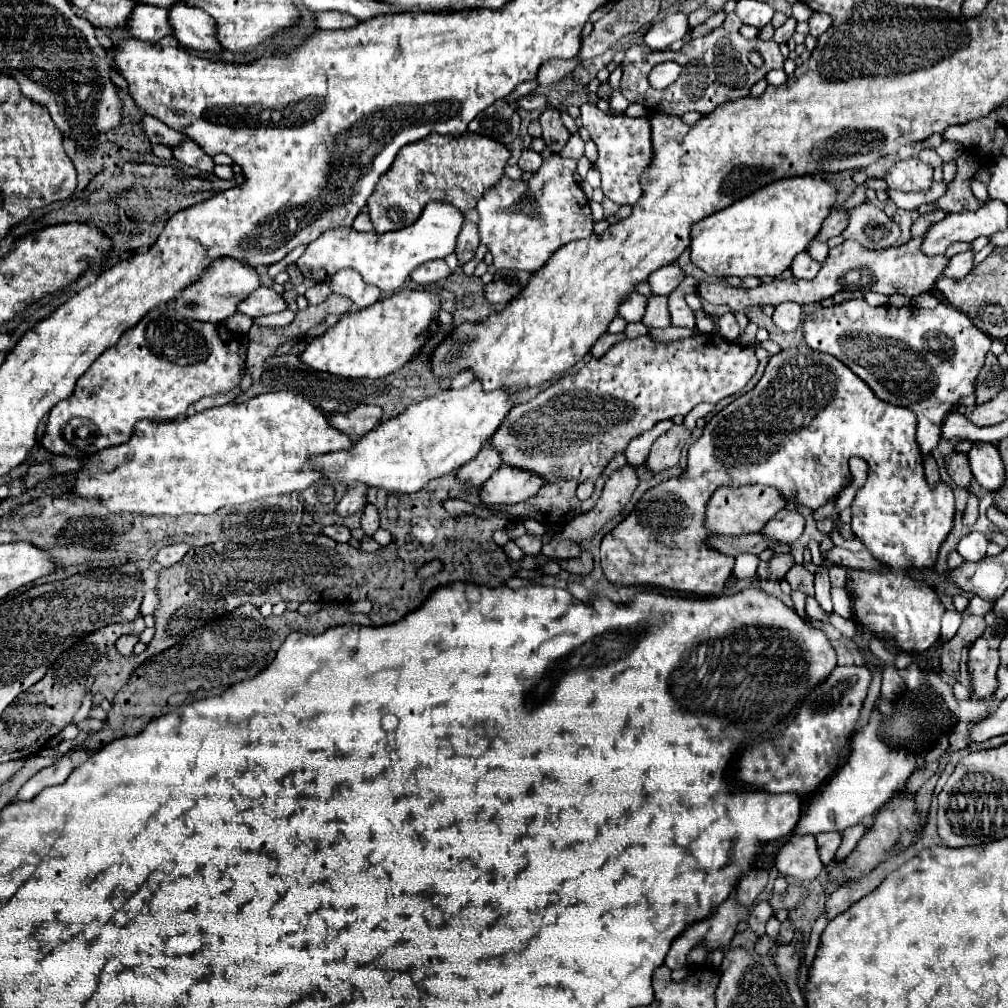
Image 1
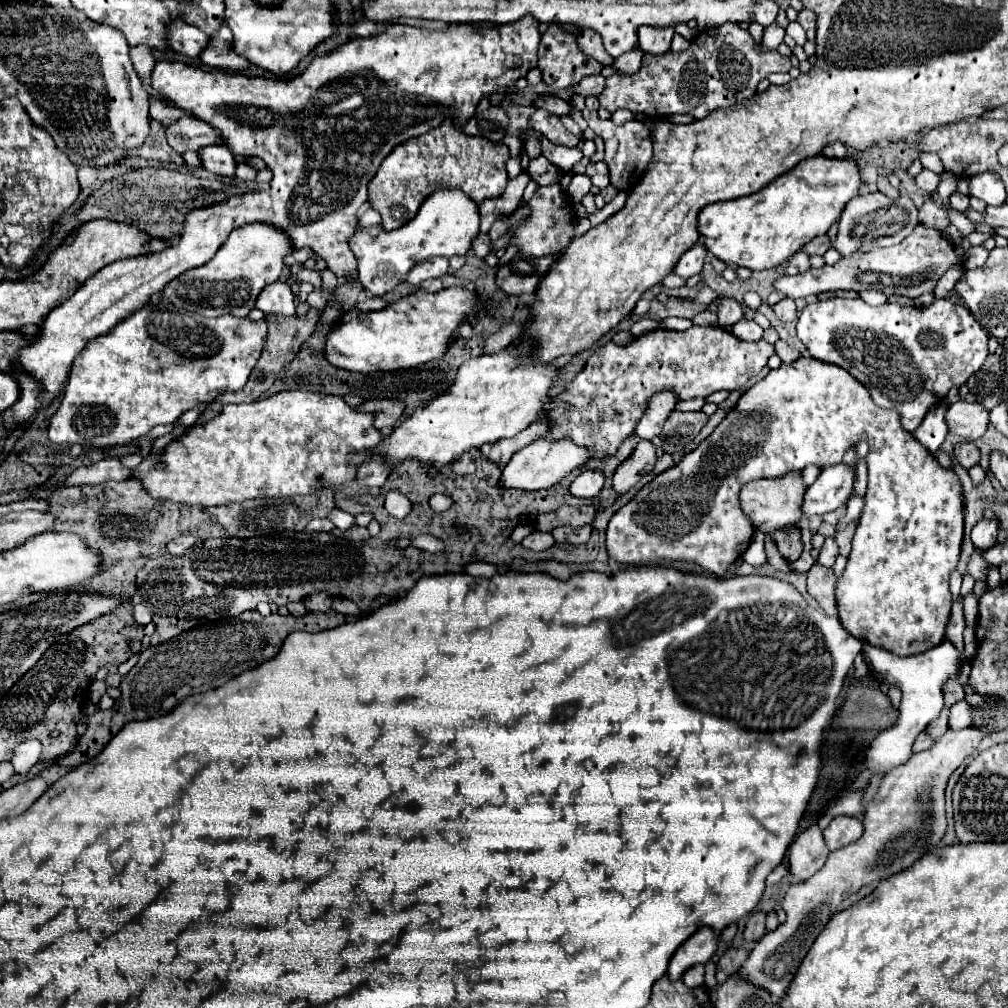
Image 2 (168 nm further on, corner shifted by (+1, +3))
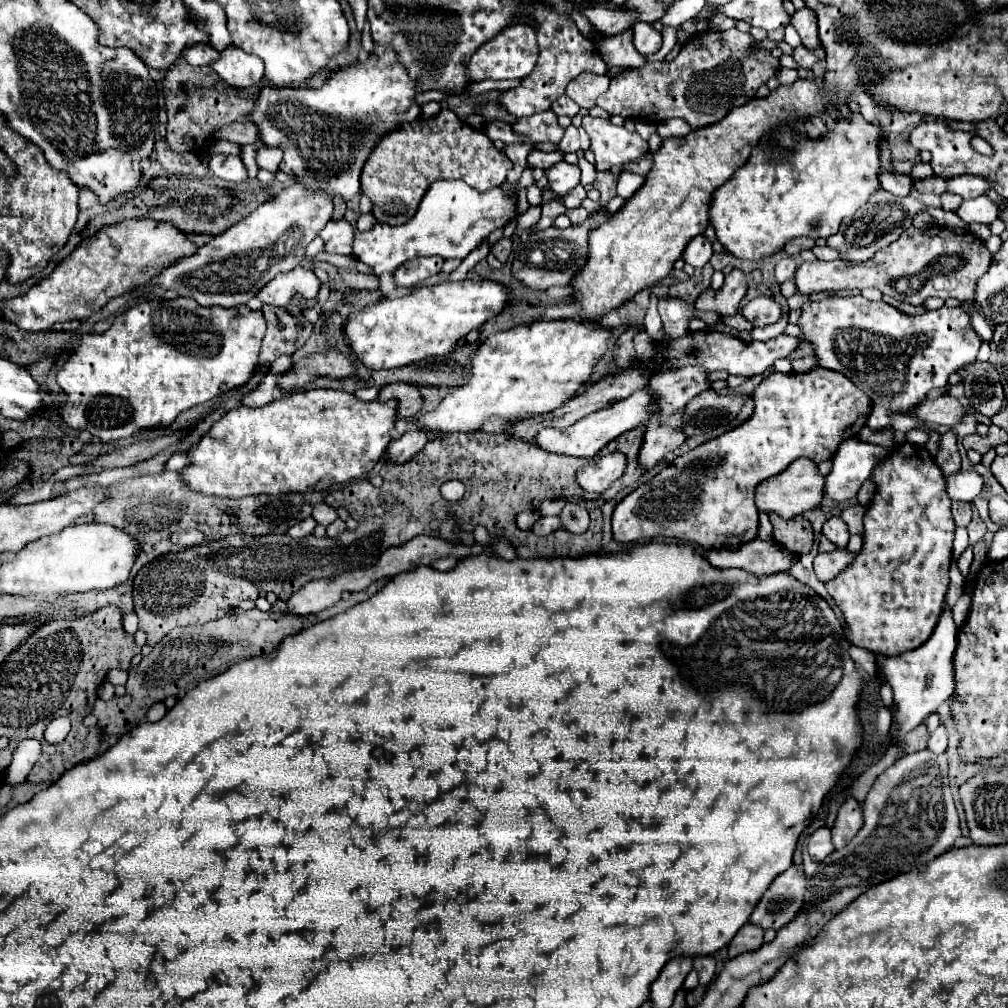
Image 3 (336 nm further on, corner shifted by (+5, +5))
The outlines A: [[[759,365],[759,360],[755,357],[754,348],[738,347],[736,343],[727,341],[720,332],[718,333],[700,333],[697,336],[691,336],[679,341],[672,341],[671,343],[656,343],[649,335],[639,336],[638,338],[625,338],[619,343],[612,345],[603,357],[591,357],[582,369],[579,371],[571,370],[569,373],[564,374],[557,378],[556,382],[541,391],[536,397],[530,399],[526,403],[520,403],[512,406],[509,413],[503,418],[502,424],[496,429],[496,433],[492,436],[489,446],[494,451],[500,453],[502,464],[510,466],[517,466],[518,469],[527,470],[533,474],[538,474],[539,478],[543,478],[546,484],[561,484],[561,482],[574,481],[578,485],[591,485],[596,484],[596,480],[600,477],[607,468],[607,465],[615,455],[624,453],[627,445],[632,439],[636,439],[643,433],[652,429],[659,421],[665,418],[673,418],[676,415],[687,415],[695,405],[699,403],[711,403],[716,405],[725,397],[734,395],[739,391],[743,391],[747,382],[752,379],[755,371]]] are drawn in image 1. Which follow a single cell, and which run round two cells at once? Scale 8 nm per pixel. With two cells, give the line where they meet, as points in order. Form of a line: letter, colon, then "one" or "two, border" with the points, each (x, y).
A: one

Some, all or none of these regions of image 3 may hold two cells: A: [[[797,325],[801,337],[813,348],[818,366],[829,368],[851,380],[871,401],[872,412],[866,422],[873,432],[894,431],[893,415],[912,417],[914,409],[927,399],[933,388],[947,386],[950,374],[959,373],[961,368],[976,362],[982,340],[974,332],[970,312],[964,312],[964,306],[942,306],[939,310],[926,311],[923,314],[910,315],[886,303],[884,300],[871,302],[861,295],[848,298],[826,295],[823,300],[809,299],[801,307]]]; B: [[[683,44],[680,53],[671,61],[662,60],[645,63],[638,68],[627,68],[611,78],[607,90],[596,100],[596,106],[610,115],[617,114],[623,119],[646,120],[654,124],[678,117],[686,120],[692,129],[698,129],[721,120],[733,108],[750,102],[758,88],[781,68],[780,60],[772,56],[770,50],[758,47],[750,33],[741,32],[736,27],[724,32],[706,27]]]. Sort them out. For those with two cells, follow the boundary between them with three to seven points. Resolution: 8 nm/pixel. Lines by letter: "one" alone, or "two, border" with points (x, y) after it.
A: one
B: one

